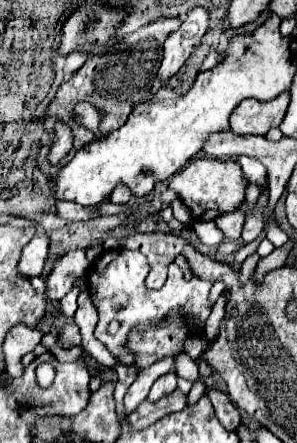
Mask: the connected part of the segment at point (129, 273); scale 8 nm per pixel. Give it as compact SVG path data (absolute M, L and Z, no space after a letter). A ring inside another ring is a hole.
M111 249L103 251L99 259L89 267L87 273L87 285L91 293L91 301L99 311L99 323L95 327L95 337L115 355L119 363L131 365L131 353L125 349L127 333L133 325L147 325L147 323L159 323L165 313L179 311L183 319L187 319L187 327L191 331L201 333L203 325L211 313L211 305L207 301L209 289L213 287L207 281L201 281L193 275L193 279L185 279L181 267L177 263L169 265L169 277L165 285L159 291L151 291L145 287L145 277L149 273L147 259L139 251L127 251L127 249Z

